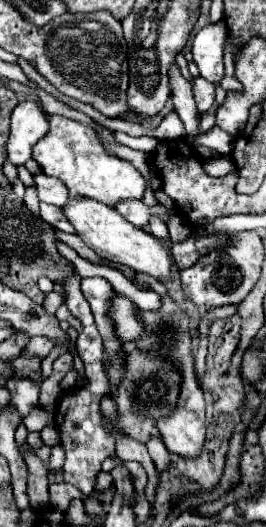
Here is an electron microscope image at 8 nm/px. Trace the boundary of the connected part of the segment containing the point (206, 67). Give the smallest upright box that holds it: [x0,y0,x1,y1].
[193,22,225,84]

